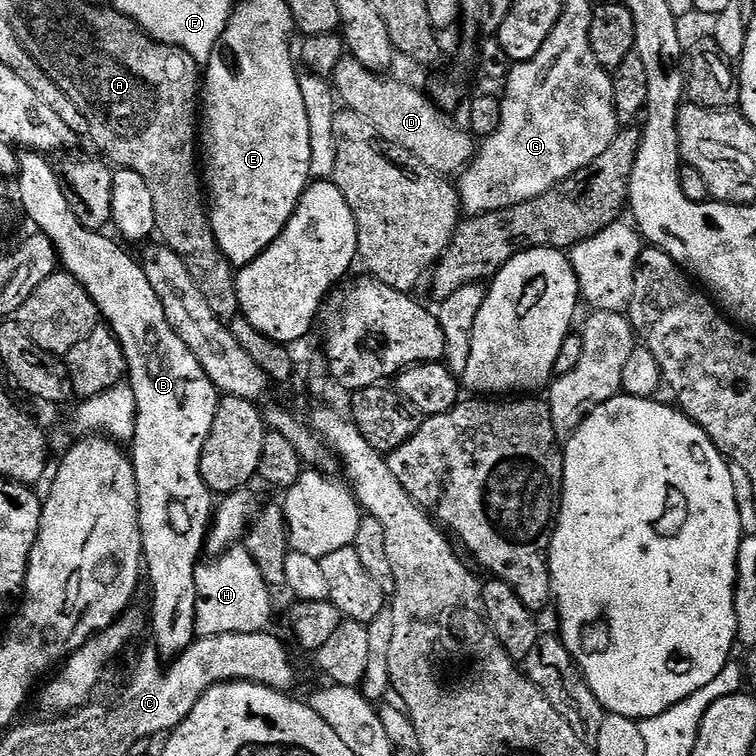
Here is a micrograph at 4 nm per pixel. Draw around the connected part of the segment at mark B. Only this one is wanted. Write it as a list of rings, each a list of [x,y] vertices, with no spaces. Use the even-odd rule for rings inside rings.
[[[24,150],[19,153],[17,166],[19,168],[18,181],[20,180],[20,204],[24,207],[25,214],[37,224],[35,227],[52,240],[63,271],[69,272],[73,278],[87,290],[90,298],[95,302],[101,317],[103,317],[108,327],[111,328],[113,334],[118,338],[118,342],[124,351],[124,357],[128,363],[126,380],[127,383],[132,386],[134,398],[137,400],[136,429],[130,441],[130,459],[132,469],[136,475],[136,485],[138,486],[138,514],[140,515],[140,524],[200,524],[200,528],[209,526],[210,519],[214,514],[214,493],[209,490],[206,482],[202,478],[202,474],[200,473],[200,458],[202,456],[202,446],[206,446],[206,438],[210,434],[210,426],[214,424],[214,414],[222,399],[221,393],[216,391],[216,388],[210,382],[210,378],[206,378],[206,370],[200,365],[198,358],[194,358],[194,354],[188,349],[186,342],[182,342],[182,338],[178,338],[178,334],[172,328],[172,323],[166,318],[166,310],[162,310],[162,302],[158,302],[158,294],[154,294],[154,286],[150,286],[150,278],[146,278],[141,261],[137,259],[137,257],[135,260],[126,249],[119,248],[119,246],[108,237],[108,234],[105,234],[103,231],[91,232],[83,228],[82,224],[75,218],[73,211],[70,210],[70,203],[66,200],[66,193],[64,192],[61,177],[58,175],[57,169],[55,167],[52,169],[52,164],[48,160],[51,159],[42,152]]]

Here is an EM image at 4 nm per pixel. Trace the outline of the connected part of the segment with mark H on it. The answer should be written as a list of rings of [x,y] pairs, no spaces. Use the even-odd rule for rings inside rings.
[[[233,546],[208,559],[212,560],[197,563],[194,574],[197,637],[265,631],[272,616],[272,594],[248,551],[242,546]]]

